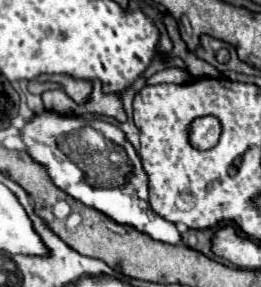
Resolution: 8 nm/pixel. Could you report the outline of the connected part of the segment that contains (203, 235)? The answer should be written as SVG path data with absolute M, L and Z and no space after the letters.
M187 229L183 233L183 243L195 251L201 251L203 255L211 257L211 259L217 259L217 261L223 261L221 257L215 257L211 253L211 231L209 229Z

